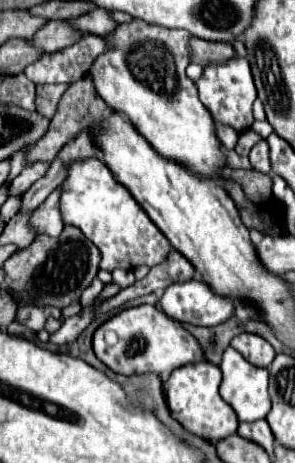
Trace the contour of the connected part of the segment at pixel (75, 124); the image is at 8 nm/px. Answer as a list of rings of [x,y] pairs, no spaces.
[[[85,75],[83,79],[79,79],[79,83],[73,83],[73,85],[65,91],[65,95],[61,97],[59,109],[57,109],[55,117],[51,119],[47,133],[45,133],[45,135],[37,141],[37,145],[29,151],[27,165],[35,163],[35,161],[47,161],[47,163],[51,163],[63,145],[67,145],[79,131],[91,127],[91,123],[97,123],[97,121],[101,119],[101,113],[103,113],[105,107],[107,107],[107,105],[105,105],[105,101],[97,95],[95,85],[93,85],[93,81],[89,79],[89,75]]]

